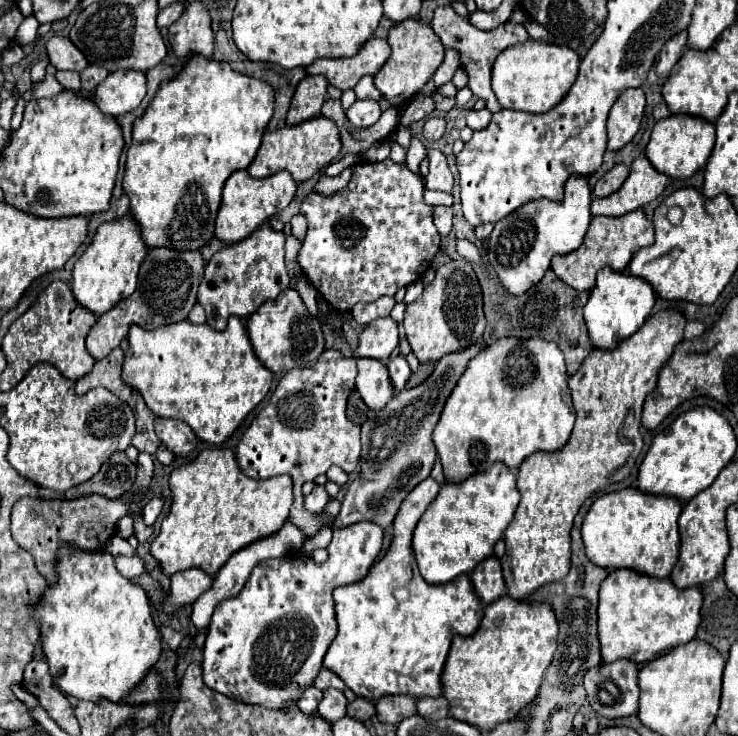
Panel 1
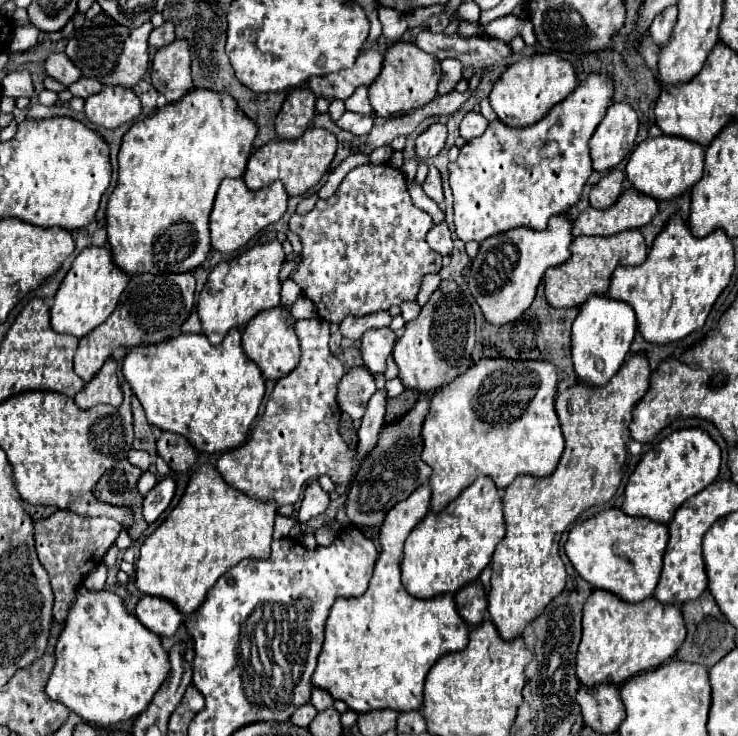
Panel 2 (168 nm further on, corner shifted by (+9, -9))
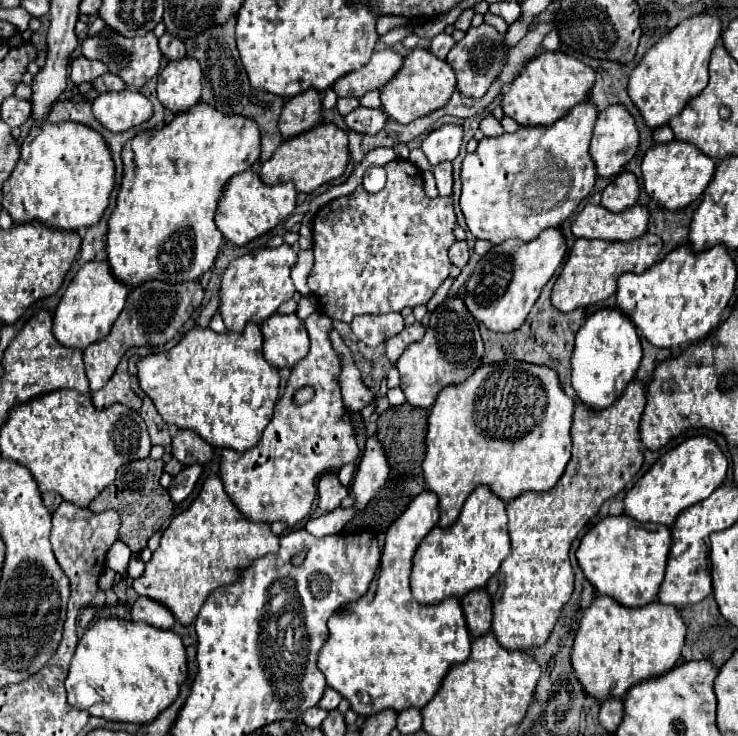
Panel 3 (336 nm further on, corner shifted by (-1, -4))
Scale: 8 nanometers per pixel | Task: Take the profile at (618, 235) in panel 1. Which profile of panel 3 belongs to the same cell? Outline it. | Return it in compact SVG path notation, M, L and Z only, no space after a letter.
M644 233L632 241L604 241L604 239L576 239L572 245L566 265L558 275L554 289L552 289L552 305L560 311L572 311L576 307L596 305L606 301L610 295L616 293L616 279L622 273L642 273L656 263L656 257L662 249L662 239L652 233Z

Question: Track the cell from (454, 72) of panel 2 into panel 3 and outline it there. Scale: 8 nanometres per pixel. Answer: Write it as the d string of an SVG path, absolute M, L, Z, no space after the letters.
M482 23L480 27L470 27L466 31L466 37L450 49L446 61L452 65L452 69L456 73L456 91L460 91L462 95L474 97L474 99L480 99L486 93L486 89L498 77L498 71L506 61L506 51L502 49L502 39L504 37L498 35L498 31L494 27Z

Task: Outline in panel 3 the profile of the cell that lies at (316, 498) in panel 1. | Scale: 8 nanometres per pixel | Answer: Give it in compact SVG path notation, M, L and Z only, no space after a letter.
M324 473L318 481L318 509L328 513L340 507L340 501L348 495L348 489L340 485L336 473Z

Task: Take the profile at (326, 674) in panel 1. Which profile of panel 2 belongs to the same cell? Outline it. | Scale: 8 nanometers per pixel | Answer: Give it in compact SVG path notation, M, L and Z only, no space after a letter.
M314 688L310 702L312 702L312 706L314 706L316 710L326 710L326 708L330 708L330 706L334 704L334 698L332 698L330 694L326 694L326 692Z

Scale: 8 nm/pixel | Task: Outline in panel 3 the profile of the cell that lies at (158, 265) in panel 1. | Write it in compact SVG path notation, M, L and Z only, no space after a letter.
M152 279L132 289L110 333L104 339L84 349L84 365L86 365L86 375L90 379L90 391L98 391L106 385L106 381L114 375L126 349L140 347L140 345L164 345L166 341L170 341L190 319L194 309L200 307L202 299L204 299L204 289L200 281L184 281L172 285L172 283Z

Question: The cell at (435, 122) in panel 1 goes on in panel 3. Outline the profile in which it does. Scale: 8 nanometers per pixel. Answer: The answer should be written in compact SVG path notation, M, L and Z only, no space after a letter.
M442 125L432 131L420 145L426 159L436 165L442 161L454 161L462 143L462 127L460 125Z

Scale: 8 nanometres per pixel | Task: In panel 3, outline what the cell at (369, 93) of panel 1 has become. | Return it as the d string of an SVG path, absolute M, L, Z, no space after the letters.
M374 89L374 91L368 91L364 97L360 97L360 105L362 107L382 107L382 103L380 103L380 91L378 89Z

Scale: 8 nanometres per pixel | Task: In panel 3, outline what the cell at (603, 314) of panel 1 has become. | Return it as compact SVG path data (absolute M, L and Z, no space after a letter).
M606 307L596 311L584 321L580 331L576 333L576 347L572 353L572 387L576 389L578 399L582 403L588 403L592 409L604 409L612 405L620 397L624 387L634 379L640 359L642 359L642 347L638 331L636 327L632 327L632 319L628 319L628 315L624 315L620 309Z

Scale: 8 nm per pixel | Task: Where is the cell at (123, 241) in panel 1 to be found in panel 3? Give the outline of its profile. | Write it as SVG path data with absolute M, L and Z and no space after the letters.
M88 261L66 287L56 311L54 311L54 335L56 339L74 349L86 349L90 343L108 335L108 329L122 311L130 287L114 277L108 261Z

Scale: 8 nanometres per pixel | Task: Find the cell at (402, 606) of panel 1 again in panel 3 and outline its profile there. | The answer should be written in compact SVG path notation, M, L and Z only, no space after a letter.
M422 491L416 495L408 507L400 513L396 523L386 531L386 545L382 551L380 571L376 575L376 585L358 601L348 603L342 611L332 615L328 621L330 637L320 651L318 669L324 673L326 683L336 689L342 697L350 701L352 711L358 715L374 715L384 709L404 711L408 707L422 709L440 689L444 675L448 673L452 663L462 663L470 655L470 631L464 623L464 613L460 611L460 601L456 597L448 597L438 605L418 605L410 591L410 565L412 555L420 543L420 539L438 525L438 495L432 491Z

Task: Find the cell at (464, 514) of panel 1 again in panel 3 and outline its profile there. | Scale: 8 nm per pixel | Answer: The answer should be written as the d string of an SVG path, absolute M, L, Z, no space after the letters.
M480 485L466 499L458 519L450 527L434 527L418 545L412 559L410 587L418 603L440 603L448 597L462 597L472 589L486 587L500 563L510 555L510 535L506 529L504 501L488 487Z

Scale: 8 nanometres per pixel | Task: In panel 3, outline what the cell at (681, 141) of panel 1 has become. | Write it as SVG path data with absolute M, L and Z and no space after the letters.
M670 141L670 143L656 143L652 145L644 159L642 159L642 179L646 193L666 209L682 209L694 199L698 199L704 189L708 187L716 169L716 161L704 155L698 147L686 141Z

